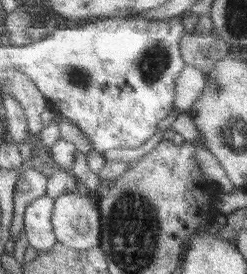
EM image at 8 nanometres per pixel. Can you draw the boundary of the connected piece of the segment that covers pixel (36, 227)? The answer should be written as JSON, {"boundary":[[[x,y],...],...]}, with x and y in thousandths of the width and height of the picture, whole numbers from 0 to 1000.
{"boundary":[[[190,708],[130,741],[105,781],[109,869],[162,927],[211,920],[239,883],[215,818],[227,730]]]}

